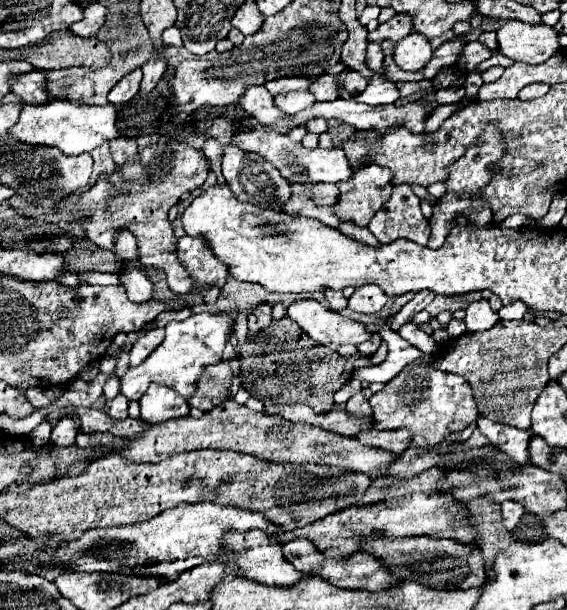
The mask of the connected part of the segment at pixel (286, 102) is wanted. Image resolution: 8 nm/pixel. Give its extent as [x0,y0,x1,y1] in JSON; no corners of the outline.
[274,91,314,113]

